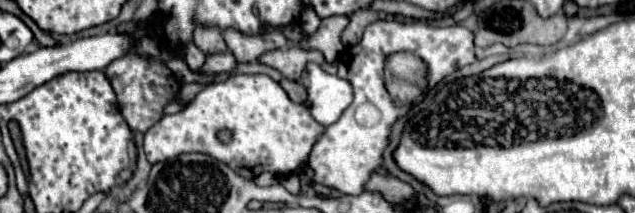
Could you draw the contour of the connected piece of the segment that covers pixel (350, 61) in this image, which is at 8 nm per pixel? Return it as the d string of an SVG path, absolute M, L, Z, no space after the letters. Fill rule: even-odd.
M377 20L377 22L369 24L365 28L365 34L363 34L361 42L351 46L351 48L347 48L347 56L343 54L343 58L337 60L339 78L351 82L355 98L347 106L343 116L335 124L327 126L325 134L317 140L317 144L311 150L309 166L315 172L315 182L331 186L331 188L335 188L335 190L339 190L343 194L359 194L359 192L363 192L363 186L371 178L371 174L383 164L383 152L387 150L389 140L391 140L391 128L397 122L397 118L401 118L407 112L407 108L397 108L391 102L391 98L389 98L389 94L385 90L385 84L383 84L385 58L389 54L401 52L401 50L413 52L419 58L423 58L423 62L429 66L430 87L434 87L437 82L441 82L445 76L453 74L455 70L461 70L463 66L473 64L477 60L475 58L475 46L473 46L473 32L467 30L465 26L455 24L455 26L447 26L447 28L431 28L431 26L421 24L421 22L397 22L397 20Z

